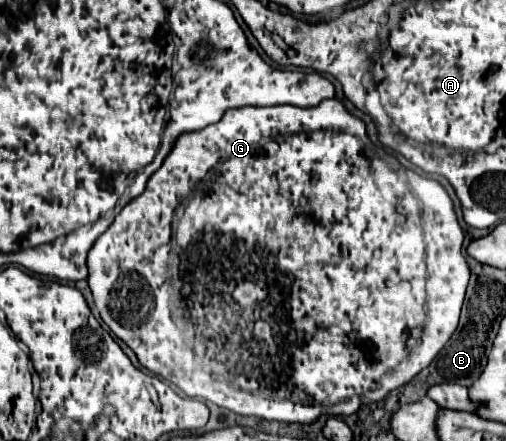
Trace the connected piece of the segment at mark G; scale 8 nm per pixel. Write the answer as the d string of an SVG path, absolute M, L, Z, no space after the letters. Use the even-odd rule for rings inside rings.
M327 99L311 109L295 109L295 105L275 105L275 107L247 105L243 109L227 109L227 113L215 125L207 125L207 129L199 129L195 133L181 133L175 139L175 145L171 153L165 157L163 165L151 175L147 189L139 197L135 197L135 201L129 201L115 217L115 221L109 225L107 233L103 233L99 241L95 241L87 257L87 267L89 267L87 283L93 293L95 307L101 319L107 323L107 327L137 355L139 363L147 371L171 381L187 397L211 401L237 415L245 415L245 417L253 415L259 419L281 421L281 423L309 425L315 423L321 415L333 415L333 417L351 415L363 403L383 401L393 389L409 381L409 377L403 373L405 367L413 367L411 369L411 377L413 377L417 367L421 371L435 359L435 355L451 339L459 323L459 313L463 307L465 289L471 275L467 259L461 251L465 233L457 221L451 197L435 179L417 173L409 173L409 177L411 177L409 179L411 187L407 185L407 169L403 165L395 167L391 161L379 155L377 147L367 137L363 119L349 113L339 99ZM183 197L185 197L185 211L177 223L175 241L171 241L171 261L167 265L169 239L173 229L171 227L173 211L177 205L183 203ZM171 313L175 313L175 319L181 319L181 323L189 323L187 329L193 329L193 337L175 323Z

